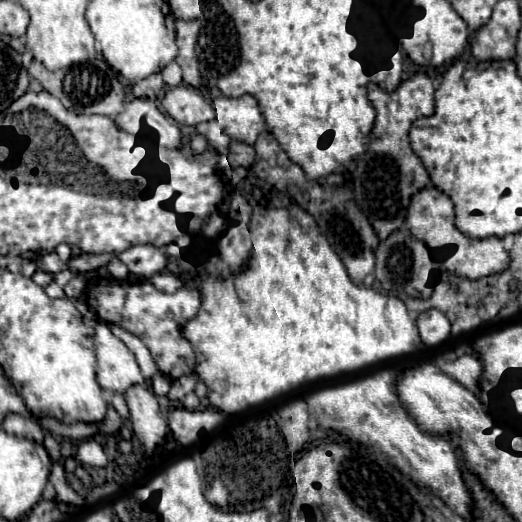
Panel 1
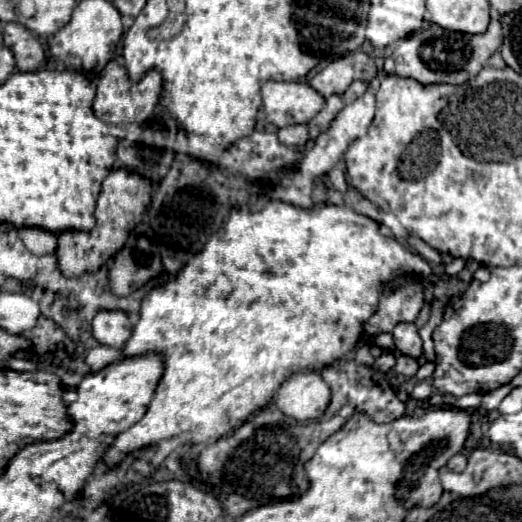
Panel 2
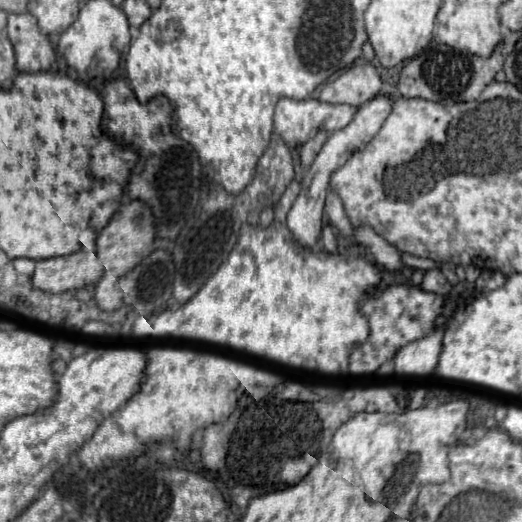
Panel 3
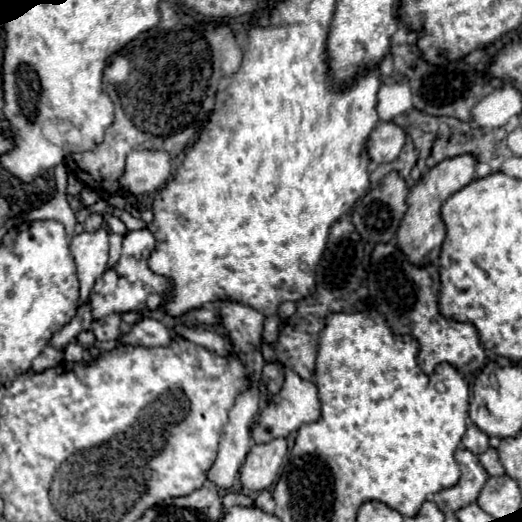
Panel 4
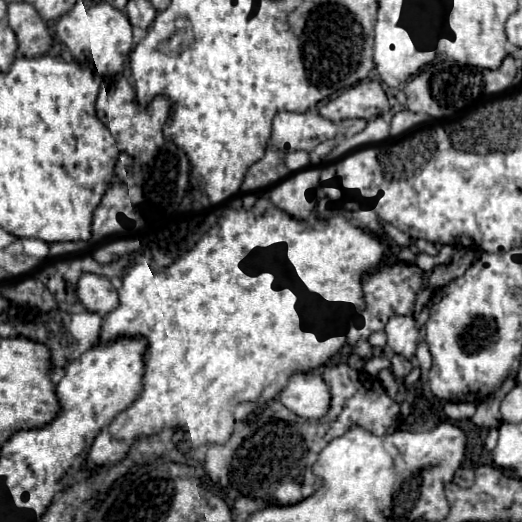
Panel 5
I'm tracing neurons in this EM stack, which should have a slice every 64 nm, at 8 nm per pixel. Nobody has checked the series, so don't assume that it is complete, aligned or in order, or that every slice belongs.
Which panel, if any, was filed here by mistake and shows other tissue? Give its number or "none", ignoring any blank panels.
none

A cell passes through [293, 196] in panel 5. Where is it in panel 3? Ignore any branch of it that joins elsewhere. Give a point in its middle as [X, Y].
[305, 220]

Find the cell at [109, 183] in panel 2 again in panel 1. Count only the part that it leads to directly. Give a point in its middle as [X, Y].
[432, 217]

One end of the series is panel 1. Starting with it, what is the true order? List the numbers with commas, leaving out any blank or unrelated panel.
1, 4, 3, 5, 2

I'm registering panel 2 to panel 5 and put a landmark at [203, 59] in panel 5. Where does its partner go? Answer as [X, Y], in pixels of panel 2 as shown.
[193, 36]

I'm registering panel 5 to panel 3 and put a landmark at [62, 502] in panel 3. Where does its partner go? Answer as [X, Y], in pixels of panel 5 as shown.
[61, 519]

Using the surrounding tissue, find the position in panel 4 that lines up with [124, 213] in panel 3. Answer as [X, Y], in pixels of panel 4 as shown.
[429, 260]

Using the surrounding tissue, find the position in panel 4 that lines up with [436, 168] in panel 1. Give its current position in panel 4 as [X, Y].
[450, 268]

